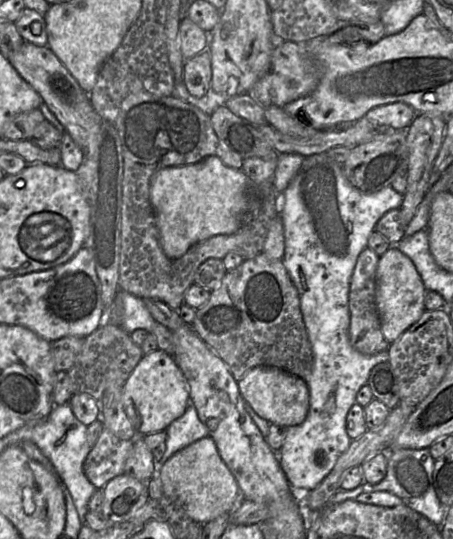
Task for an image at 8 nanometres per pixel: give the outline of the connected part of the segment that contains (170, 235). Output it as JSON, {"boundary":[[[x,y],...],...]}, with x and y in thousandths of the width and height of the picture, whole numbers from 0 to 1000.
{"boundary":[[[479,289],[347,317],[331,334],[331,375],[362,471],[373,481],[391,481],[437,449],[475,436],[517,434],[543,391],[550,341],[532,314],[499,308]]]}

